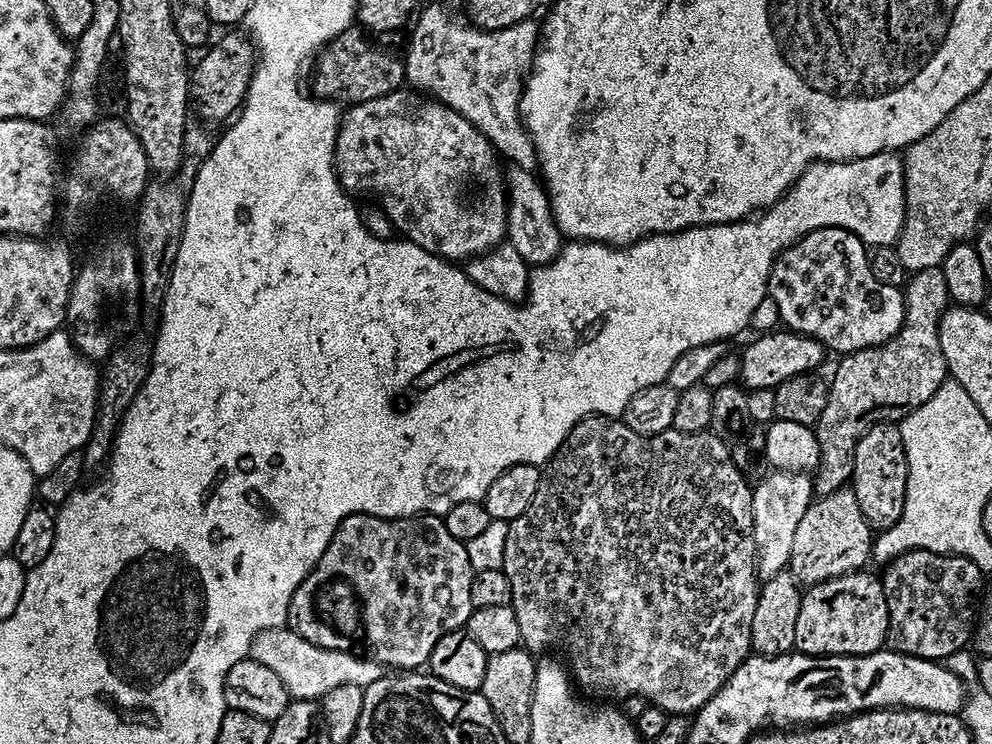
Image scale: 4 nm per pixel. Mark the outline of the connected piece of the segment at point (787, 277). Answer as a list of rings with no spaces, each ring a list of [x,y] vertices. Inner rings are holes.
[[[837,228],[814,231],[782,251],[768,279],[768,296],[780,307],[783,325],[789,331],[809,339],[816,338],[840,356],[877,348],[892,340],[904,328],[907,312],[905,291],[886,287],[875,278],[869,247],[856,235]]]

